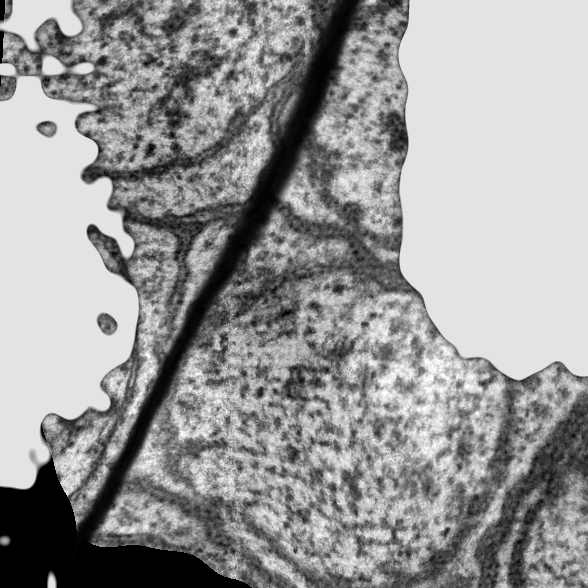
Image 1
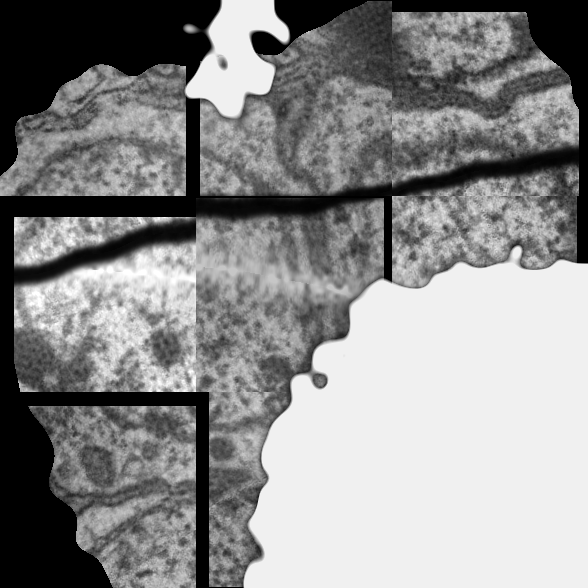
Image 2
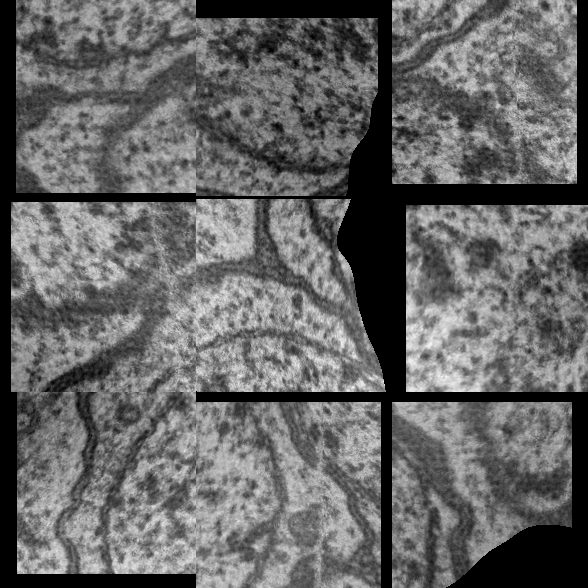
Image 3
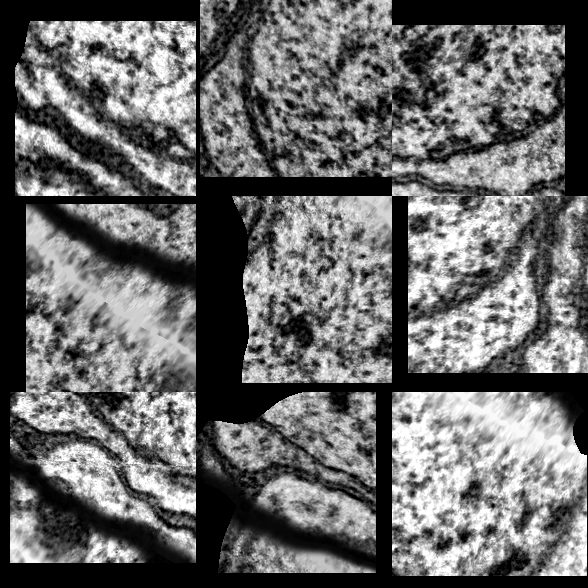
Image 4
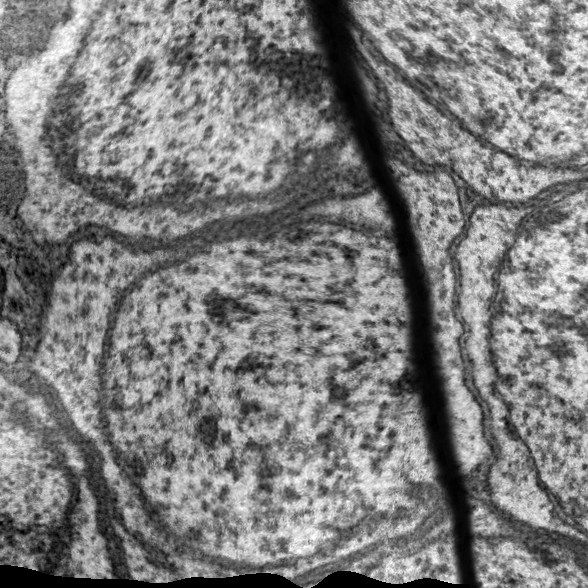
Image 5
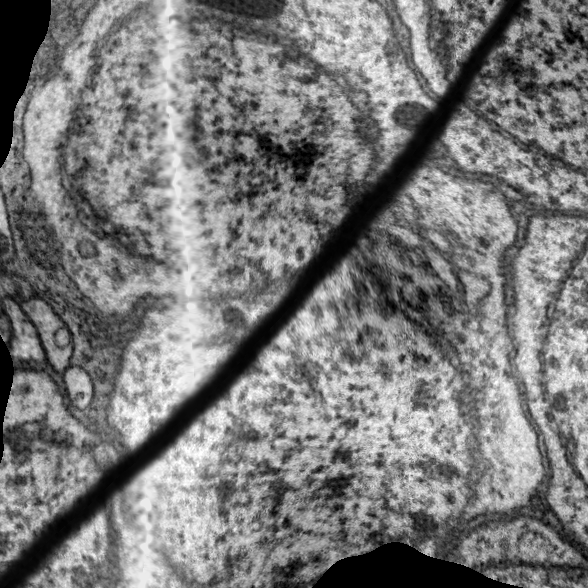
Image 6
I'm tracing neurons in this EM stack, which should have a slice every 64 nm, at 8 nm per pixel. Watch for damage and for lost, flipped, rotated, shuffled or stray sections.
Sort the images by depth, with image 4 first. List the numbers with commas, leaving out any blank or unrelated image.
4, 5, 6, 1, 2, 3

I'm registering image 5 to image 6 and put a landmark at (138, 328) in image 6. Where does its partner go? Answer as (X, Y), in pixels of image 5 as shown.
(70, 268)

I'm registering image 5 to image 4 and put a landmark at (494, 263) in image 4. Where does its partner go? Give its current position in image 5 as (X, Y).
(144, 279)

